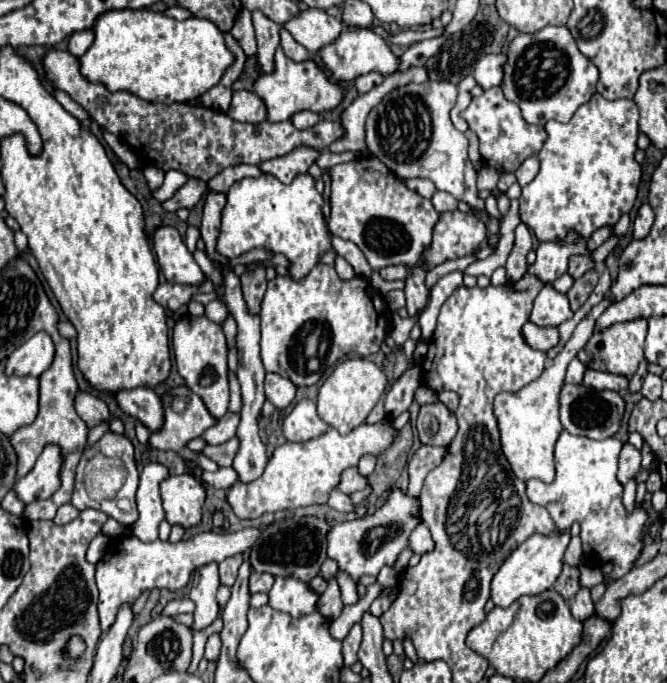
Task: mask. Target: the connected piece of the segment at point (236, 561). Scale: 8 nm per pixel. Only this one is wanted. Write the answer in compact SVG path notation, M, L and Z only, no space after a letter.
M242 554L230 556L224 562L220 562L220 584L222 586L232 586L234 584L240 564L242 564Z

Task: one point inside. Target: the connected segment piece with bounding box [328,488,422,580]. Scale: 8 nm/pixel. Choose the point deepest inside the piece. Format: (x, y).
(362, 546)

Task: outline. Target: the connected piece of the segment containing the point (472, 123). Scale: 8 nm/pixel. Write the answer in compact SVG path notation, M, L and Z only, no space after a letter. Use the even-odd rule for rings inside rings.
M494 86L486 90L482 96L474 98L472 104L464 112L460 112L460 116L468 122L470 130L478 136L484 164L492 166L498 172L516 172L526 158L536 156L540 152L542 142L548 136L544 126L532 126L522 118L520 108L510 100L506 100L500 86Z

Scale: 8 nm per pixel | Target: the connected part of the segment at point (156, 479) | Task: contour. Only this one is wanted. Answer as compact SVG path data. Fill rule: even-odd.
M150 462L140 474L140 486L136 492L140 518L132 524L132 534L142 542L154 542L158 538L158 526L164 520L164 508L160 498L160 482L169 476L169 470L162 464Z

